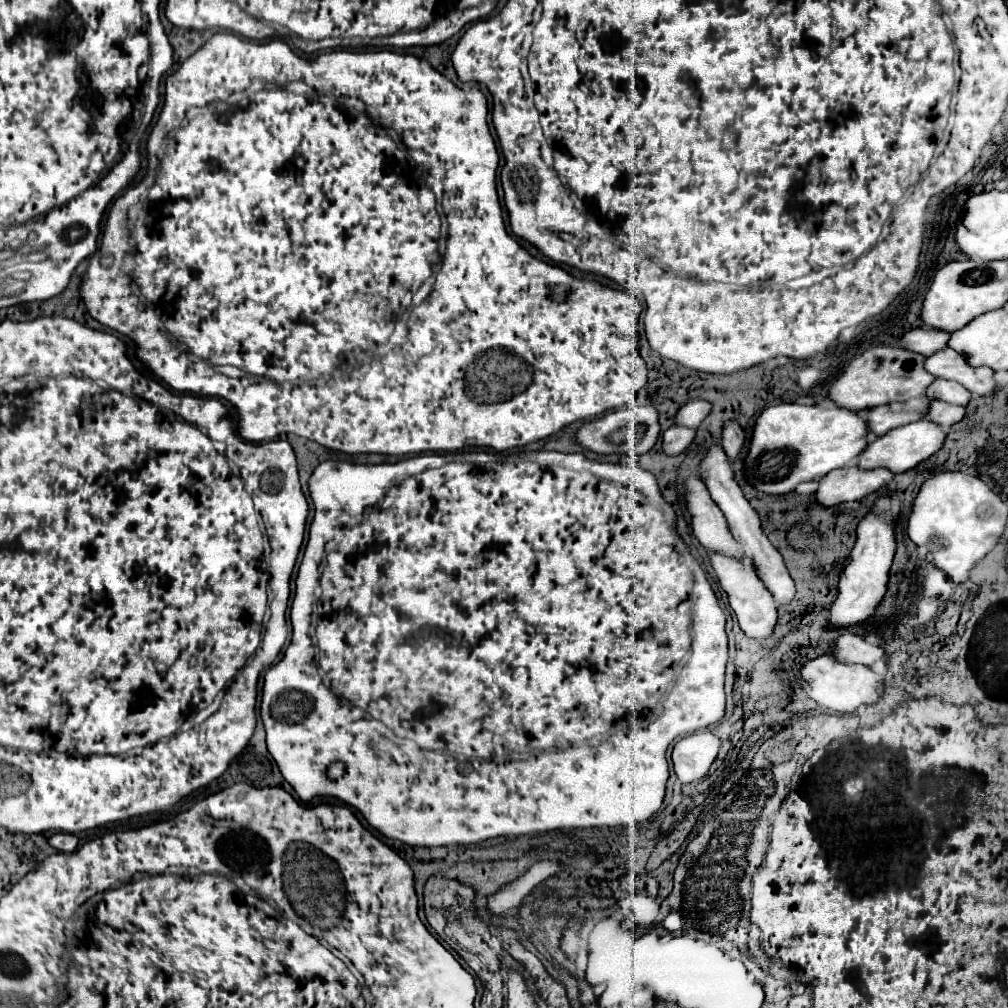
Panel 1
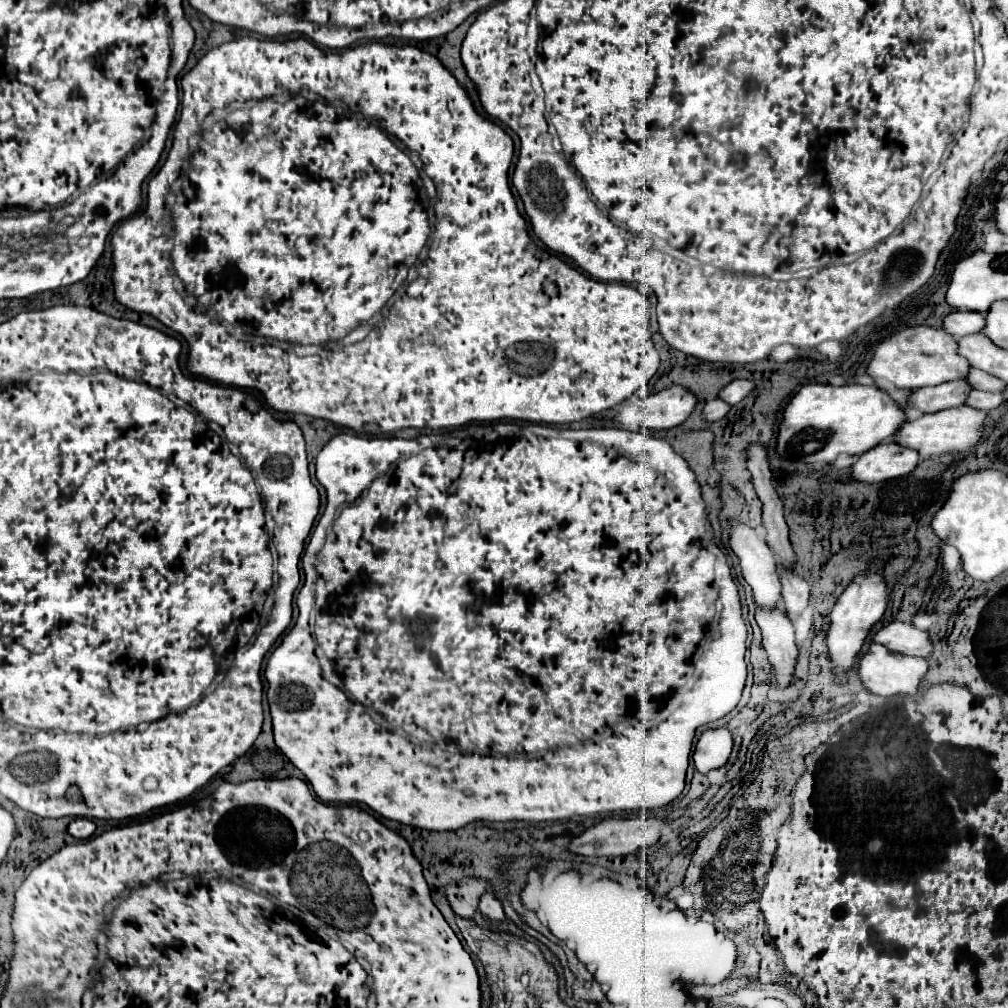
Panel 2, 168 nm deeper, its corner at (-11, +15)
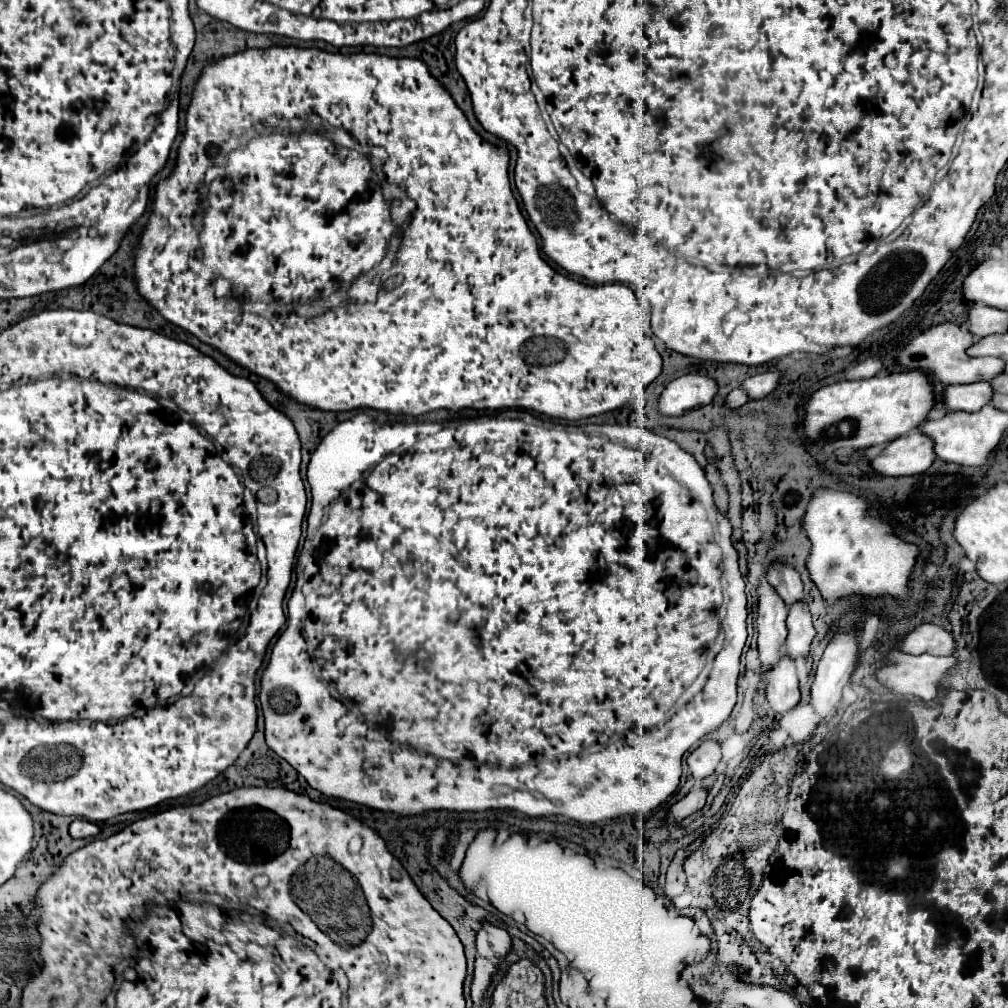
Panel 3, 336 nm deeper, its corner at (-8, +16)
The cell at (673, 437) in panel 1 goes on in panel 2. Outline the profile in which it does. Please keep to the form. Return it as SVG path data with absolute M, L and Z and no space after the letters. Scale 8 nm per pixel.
M713 399L713 401L705 403L705 407L701 409L701 417L703 417L703 421L713 423L713 421L723 419L727 415L727 411L729 411L727 403L723 403L721 399Z

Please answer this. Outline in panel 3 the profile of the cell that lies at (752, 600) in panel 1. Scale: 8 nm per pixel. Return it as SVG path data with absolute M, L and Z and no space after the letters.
M782 656L782 660L766 674L766 680L768 680L766 696L770 708L776 714L784 714L800 702L796 664L788 656Z

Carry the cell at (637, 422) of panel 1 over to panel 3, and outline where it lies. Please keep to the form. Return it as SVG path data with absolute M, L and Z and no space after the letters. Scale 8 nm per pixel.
M684 374L672 380L660 396L660 412L664 416L680 416L692 408L706 406L714 400L718 384L702 374Z

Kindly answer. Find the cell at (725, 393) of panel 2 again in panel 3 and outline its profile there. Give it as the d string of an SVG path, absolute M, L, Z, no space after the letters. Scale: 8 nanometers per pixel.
M764 372L764 374L756 374L748 380L744 380L742 388L750 394L752 400L758 400L758 398L764 398L768 394L772 394L778 384L780 384L780 378L782 378L782 372Z

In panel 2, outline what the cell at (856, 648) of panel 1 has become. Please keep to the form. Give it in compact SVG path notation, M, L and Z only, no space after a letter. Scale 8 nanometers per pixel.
M901 621L887 623L871 639L885 645L893 653L911 655L911 657L929 657L933 649L929 635L925 631L919 631L913 625Z

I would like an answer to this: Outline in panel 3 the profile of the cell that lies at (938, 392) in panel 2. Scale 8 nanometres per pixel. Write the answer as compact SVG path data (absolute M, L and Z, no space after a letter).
M974 382L962 386L948 386L944 392L944 402L948 410L964 410L964 412L978 412L992 400L994 390L990 382Z

